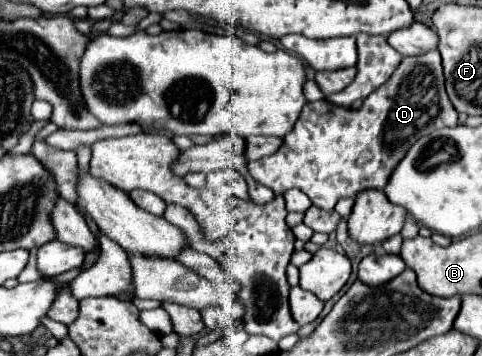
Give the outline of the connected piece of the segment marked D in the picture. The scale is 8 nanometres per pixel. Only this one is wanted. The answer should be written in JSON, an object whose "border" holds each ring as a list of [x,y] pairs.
{"border":[[[429,50],[421,56],[405,56],[397,66],[393,76],[377,88],[369,98],[363,100],[361,110],[349,110],[341,106],[333,106],[327,100],[307,102],[295,128],[283,138],[283,146],[261,160],[249,162],[249,174],[271,188],[275,194],[283,194],[291,188],[303,190],[311,202],[323,210],[333,210],[339,198],[355,198],[355,194],[363,190],[383,190],[389,174],[395,170],[399,160],[405,156],[409,146],[417,142],[417,138],[431,134],[433,130],[457,126],[457,112],[449,104],[445,84],[443,84],[443,68],[439,50]]]}

